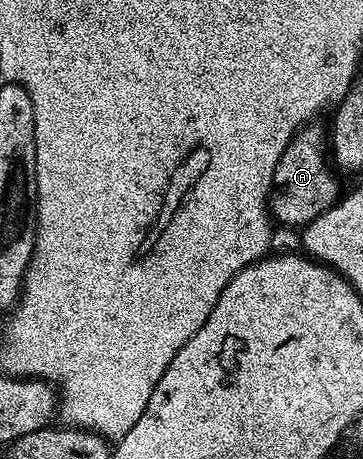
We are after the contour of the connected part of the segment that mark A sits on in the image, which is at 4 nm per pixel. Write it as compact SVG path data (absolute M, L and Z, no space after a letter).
M319 125L303 127L291 138L285 153L281 153L281 161L277 161L277 169L271 178L269 214L272 220L279 222L280 219L287 227L306 227L323 211L328 211L341 197L340 176L329 162L329 147L325 142L324 128L322 131L315 126Z

